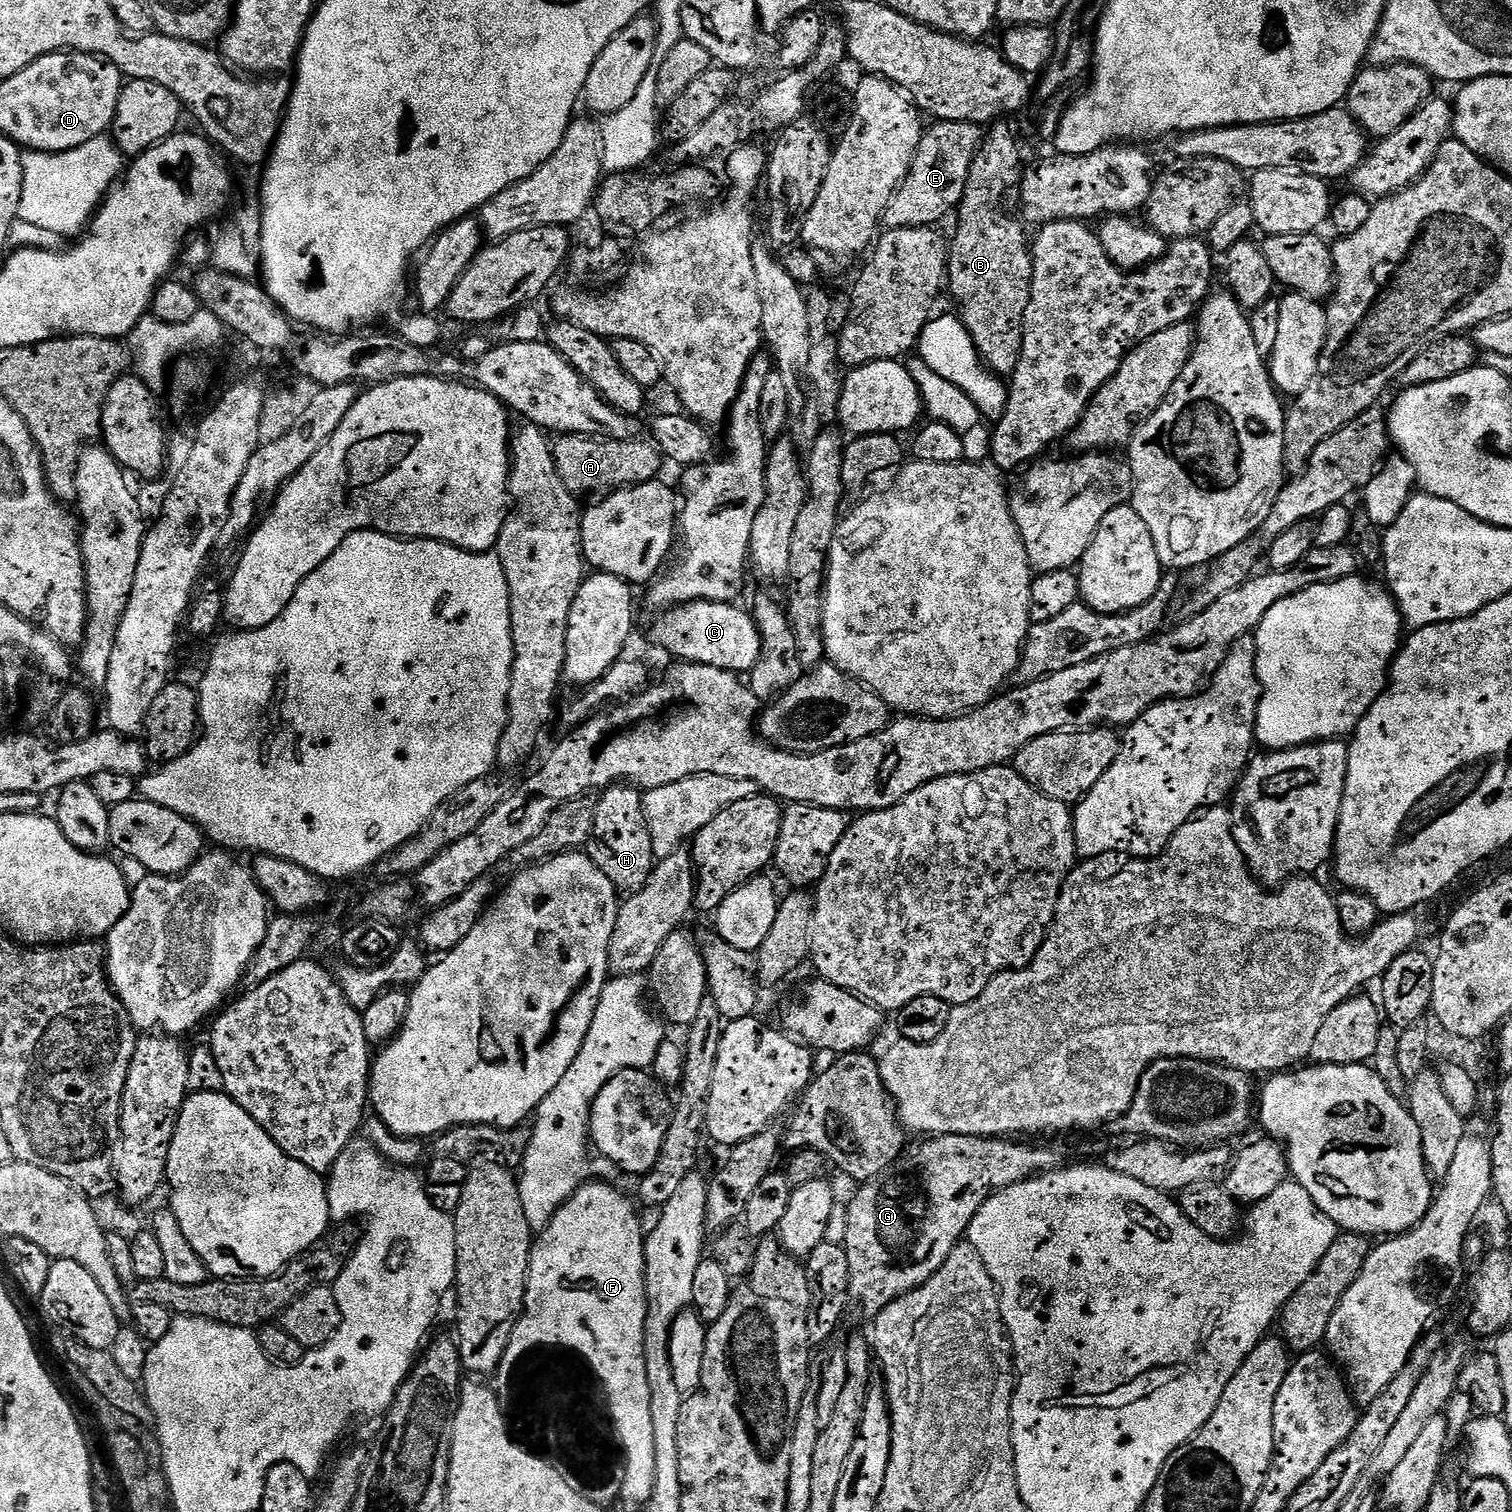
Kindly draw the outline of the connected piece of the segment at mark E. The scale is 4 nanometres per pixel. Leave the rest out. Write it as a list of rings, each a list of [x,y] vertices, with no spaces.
[[[942,120],[933,125],[929,132],[927,129],[921,135],[920,145],[914,154],[912,165],[908,167],[906,178],[886,206],[882,221],[885,229],[931,228],[959,209],[970,166],[980,148],[982,132],[977,125],[967,120]]]

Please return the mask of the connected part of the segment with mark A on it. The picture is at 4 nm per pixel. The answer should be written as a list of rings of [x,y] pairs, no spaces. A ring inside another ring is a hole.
[[[564,434],[559,437],[560,441],[552,444],[552,457],[554,458],[554,466],[558,466],[558,478],[562,478],[562,482],[566,486],[566,490],[573,494],[579,492],[600,492],[596,494],[607,494],[613,490],[621,488],[633,488],[635,484],[645,484],[651,480],[657,479],[660,473],[660,460],[662,461],[662,453],[655,443],[648,444],[641,438],[633,438],[631,440],[601,440],[599,438],[589,438],[586,436],[573,436]]]

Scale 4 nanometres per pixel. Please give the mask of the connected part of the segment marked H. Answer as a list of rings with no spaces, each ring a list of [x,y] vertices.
[[[613,786],[596,800],[592,839],[586,845],[586,854],[600,867],[602,874],[610,878],[617,893],[630,897],[646,886],[646,878],[650,878],[654,867],[654,857],[644,802],[635,787]]]

